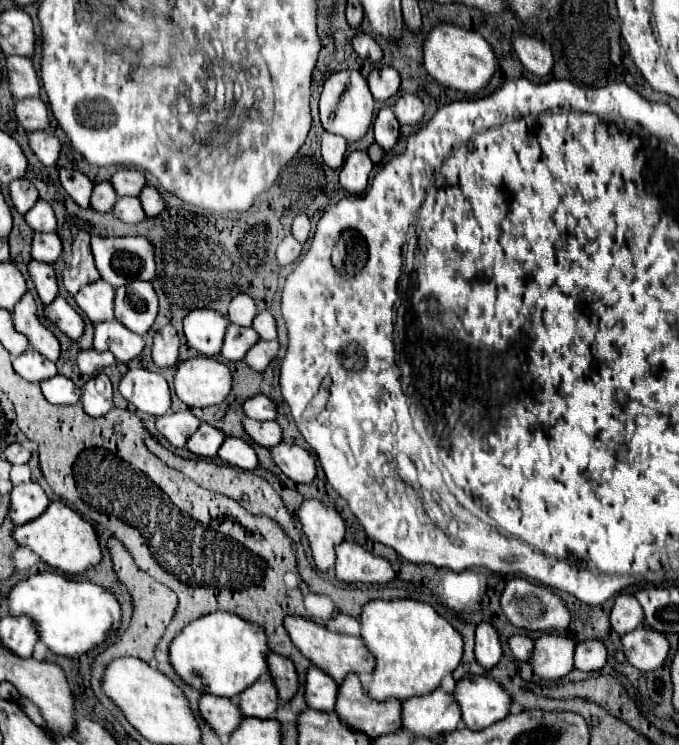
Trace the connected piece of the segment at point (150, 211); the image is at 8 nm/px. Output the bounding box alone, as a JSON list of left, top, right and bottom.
[140,185,166,217]

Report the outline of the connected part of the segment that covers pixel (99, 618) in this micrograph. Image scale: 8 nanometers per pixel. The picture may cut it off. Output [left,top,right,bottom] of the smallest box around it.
[8,571,122,657]

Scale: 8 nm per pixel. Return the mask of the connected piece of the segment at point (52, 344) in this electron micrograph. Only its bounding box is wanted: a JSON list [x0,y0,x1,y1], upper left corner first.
[12,293,60,361]

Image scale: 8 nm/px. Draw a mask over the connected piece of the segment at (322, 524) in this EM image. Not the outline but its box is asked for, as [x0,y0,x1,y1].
[298,499,346,571]

